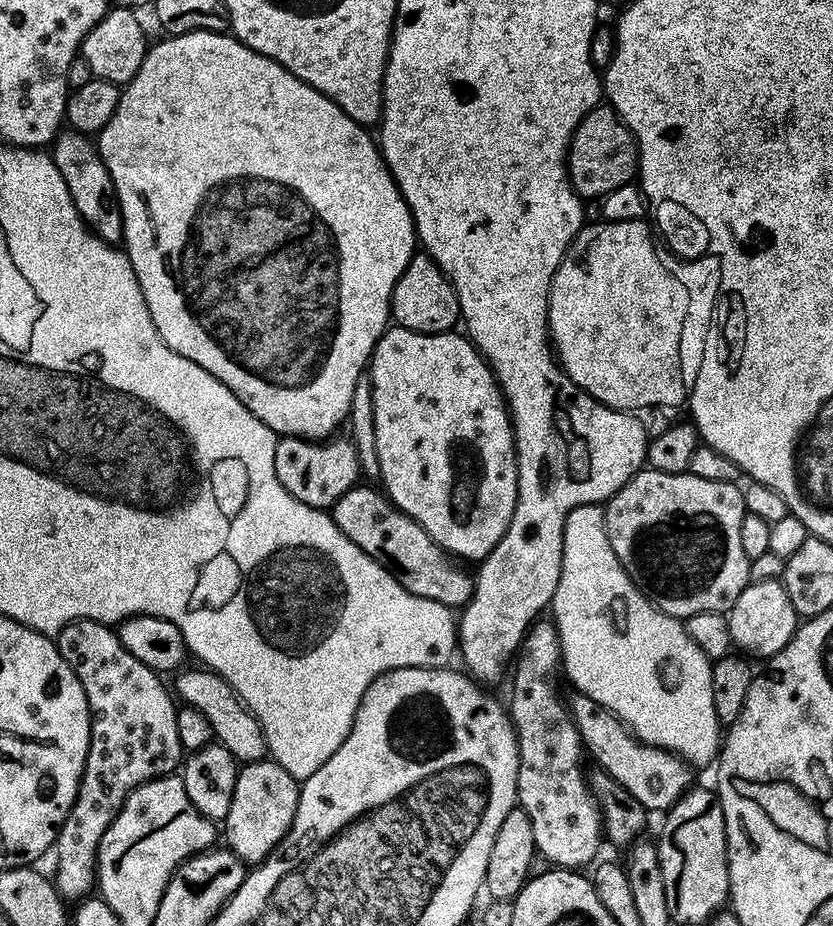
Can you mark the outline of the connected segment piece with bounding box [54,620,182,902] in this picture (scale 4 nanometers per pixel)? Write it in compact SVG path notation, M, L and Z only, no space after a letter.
M73 620L60 631L55 641L62 658L76 669L76 677L86 694L88 711L92 714L90 746L80 789L70 814L60 823L60 833L56 835L54 845L56 891L65 901L76 902L87 897L91 893L88 891L93 891L96 882L96 851L100 839L120 812L126 798L138 785L154 780L157 776L175 773L182 764L182 749L176 720L178 708L172 705L173 697L164 689L161 675L134 658L134 654L122 646L119 635L109 625L99 624L96 620Z

